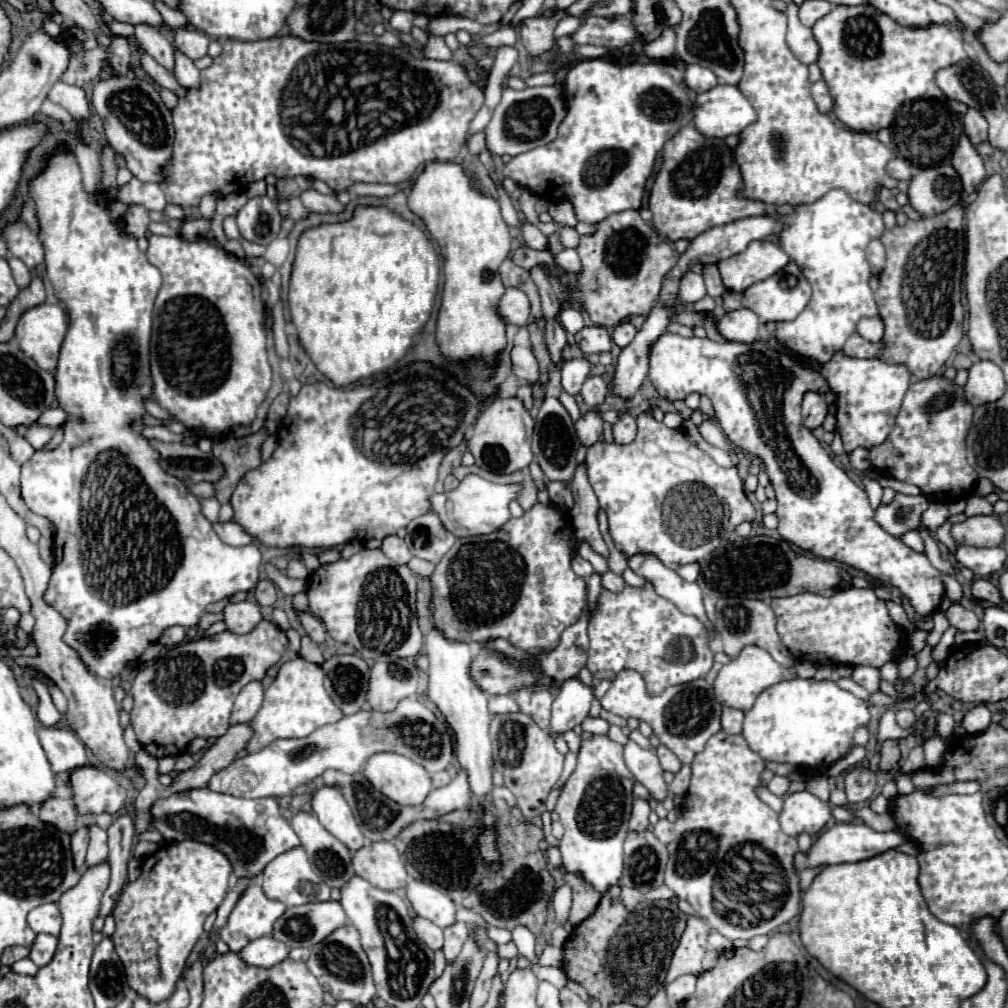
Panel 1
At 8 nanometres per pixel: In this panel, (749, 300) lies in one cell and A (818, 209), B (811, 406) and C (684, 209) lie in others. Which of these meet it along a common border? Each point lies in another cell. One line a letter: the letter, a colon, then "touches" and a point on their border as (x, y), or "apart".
A: touches (808, 300)
B: apart
C: apart

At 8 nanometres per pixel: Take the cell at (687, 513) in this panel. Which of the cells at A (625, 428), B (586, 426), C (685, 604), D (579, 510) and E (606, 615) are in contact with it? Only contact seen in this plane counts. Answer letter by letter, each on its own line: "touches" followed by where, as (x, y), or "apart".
A: touches (634, 438)
B: touches (594, 443)
C: touches (656, 557)
D: touches (591, 486)
E: apart

